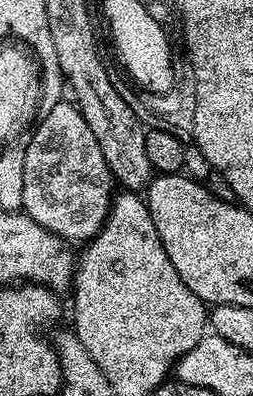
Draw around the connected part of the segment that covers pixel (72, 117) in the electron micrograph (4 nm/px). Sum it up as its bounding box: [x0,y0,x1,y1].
[22,101,113,241]

